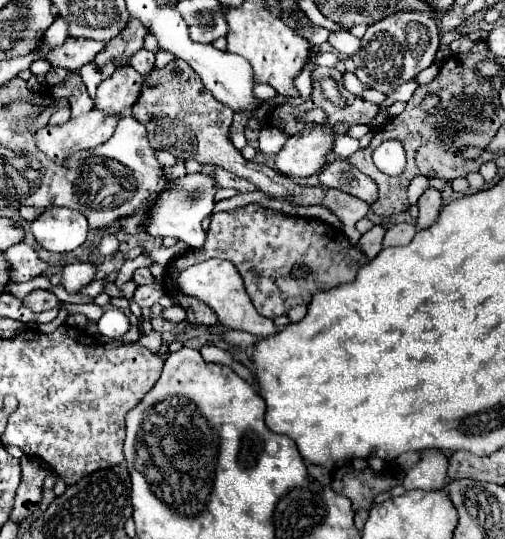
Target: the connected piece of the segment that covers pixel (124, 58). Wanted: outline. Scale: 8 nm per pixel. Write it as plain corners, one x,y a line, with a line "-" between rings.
130,17
126,31
122,31
122,35
118,35
118,39
110,39
110,43
106,43
106,47
96,55
94,63
100,67
108,61
118,61
120,65
126,65
130,61
130,55
144,47
146,35
148,35
146,27
142,27
142,23
138,23
138,19

